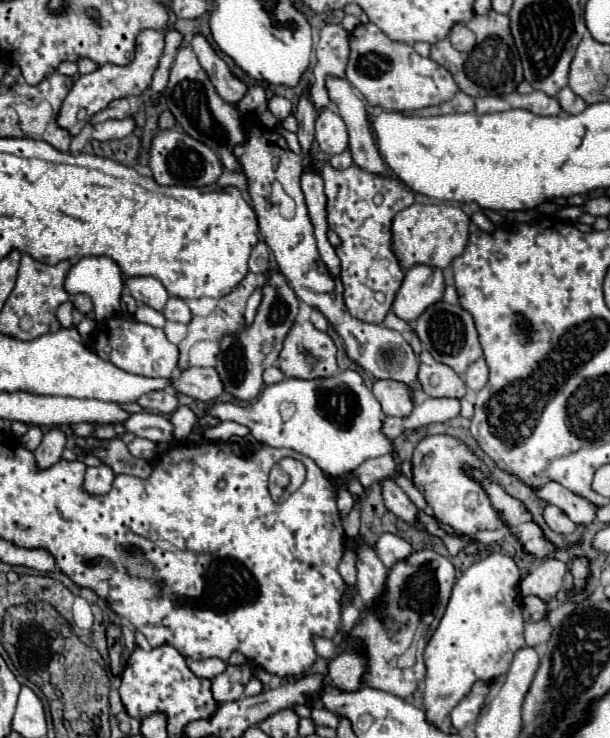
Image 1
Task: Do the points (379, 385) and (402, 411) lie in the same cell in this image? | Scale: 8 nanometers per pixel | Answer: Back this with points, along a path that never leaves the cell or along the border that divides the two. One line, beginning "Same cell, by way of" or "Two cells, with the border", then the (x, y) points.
Same cell, by way of (394, 396)

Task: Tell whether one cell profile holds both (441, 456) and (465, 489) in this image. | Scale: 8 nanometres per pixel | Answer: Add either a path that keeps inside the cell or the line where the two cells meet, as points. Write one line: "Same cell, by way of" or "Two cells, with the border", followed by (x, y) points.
Same cell, by way of (448, 474)

